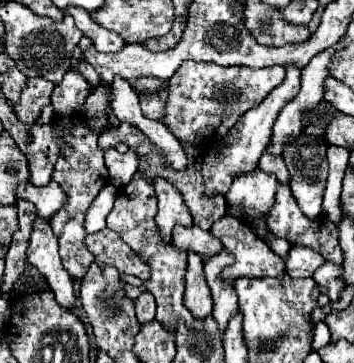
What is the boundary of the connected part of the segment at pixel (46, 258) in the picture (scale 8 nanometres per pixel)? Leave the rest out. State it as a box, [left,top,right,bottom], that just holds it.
[28,217,76,309]

